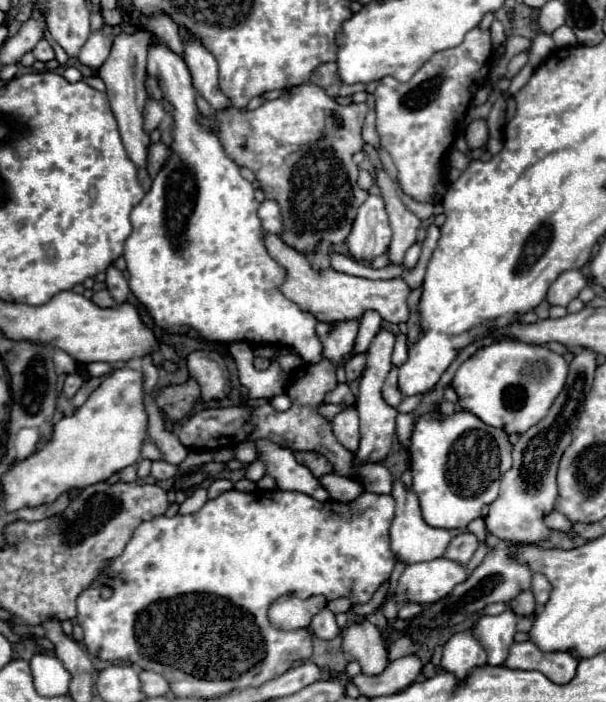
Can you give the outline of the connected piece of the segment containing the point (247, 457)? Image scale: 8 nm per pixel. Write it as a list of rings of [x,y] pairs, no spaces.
[[[243,441],[235,447],[235,457],[241,461],[241,463],[251,463],[255,459],[255,445],[251,441]]]

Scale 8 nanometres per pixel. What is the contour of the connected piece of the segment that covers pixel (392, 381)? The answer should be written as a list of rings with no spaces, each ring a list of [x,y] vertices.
[[[397,367],[391,369],[391,373],[389,373],[389,377],[387,377],[385,385],[383,385],[383,399],[391,407],[397,407],[401,403],[401,399],[403,399],[403,395],[397,389]]]

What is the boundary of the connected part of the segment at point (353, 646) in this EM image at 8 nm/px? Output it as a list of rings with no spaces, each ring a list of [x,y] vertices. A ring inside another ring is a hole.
[[[369,621],[353,625],[343,631],[343,653],[347,661],[357,661],[363,675],[379,675],[389,665],[387,649],[379,637],[373,637],[369,629],[375,629]]]

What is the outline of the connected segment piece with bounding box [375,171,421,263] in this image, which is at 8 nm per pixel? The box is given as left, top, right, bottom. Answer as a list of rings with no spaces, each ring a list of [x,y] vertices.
[[[377,171],[375,177],[377,177],[379,189],[381,189],[381,197],[385,199],[389,223],[393,229],[389,257],[391,257],[391,263],[401,263],[403,253],[415,243],[415,233],[417,233],[417,227],[421,225],[421,221],[403,205],[401,197],[399,197],[399,189],[393,185],[387,171]]]

